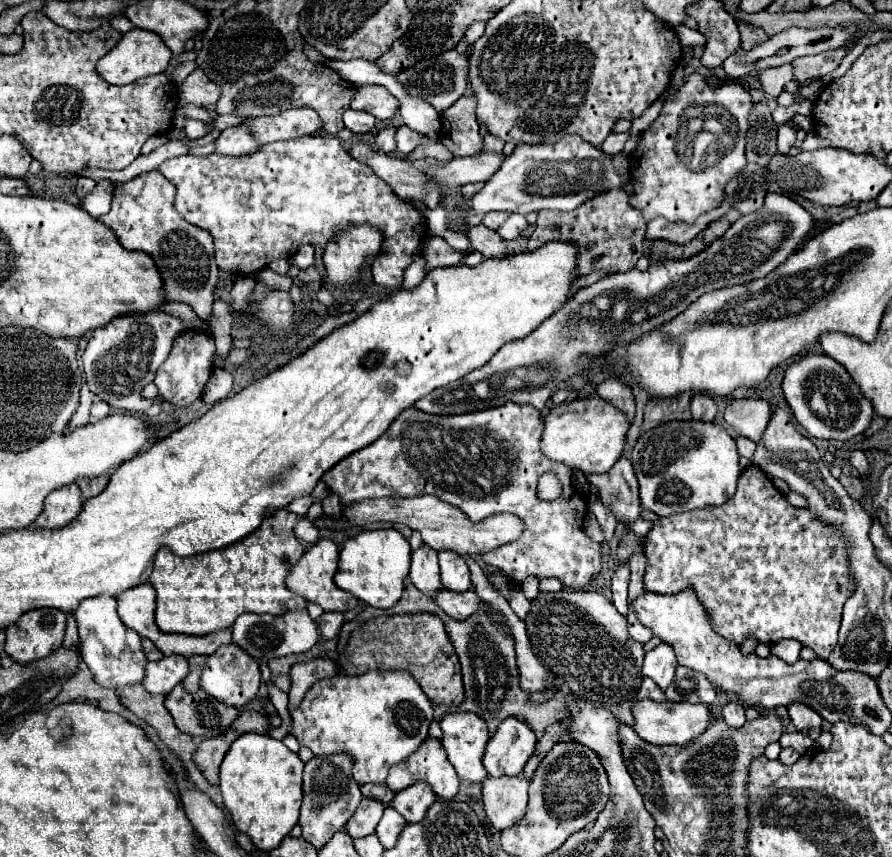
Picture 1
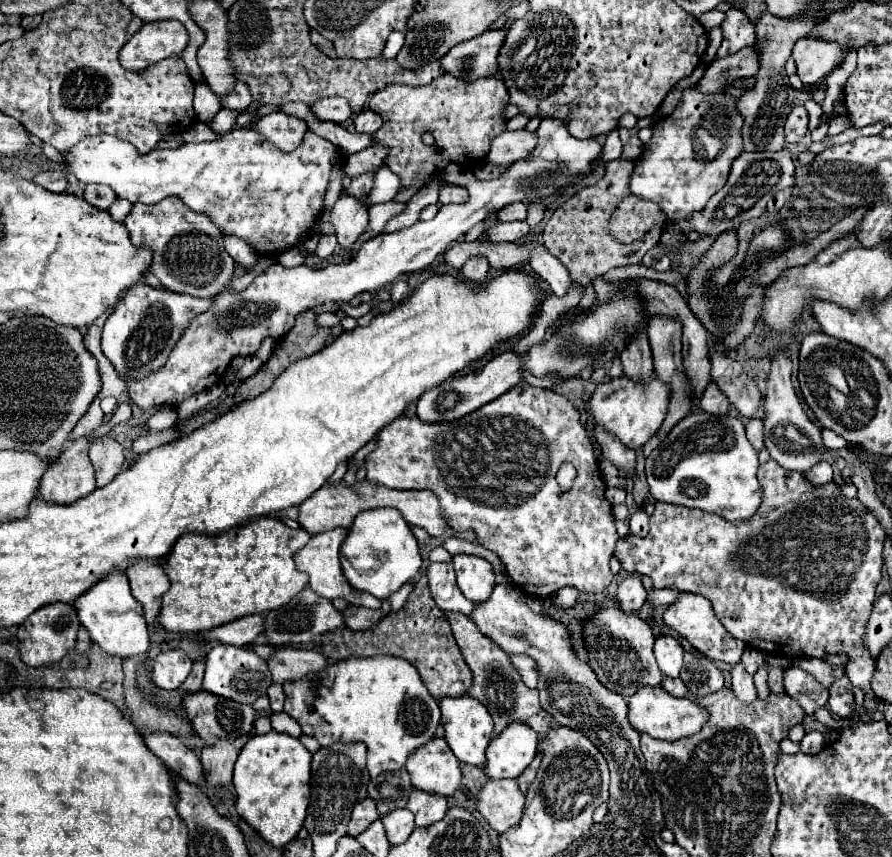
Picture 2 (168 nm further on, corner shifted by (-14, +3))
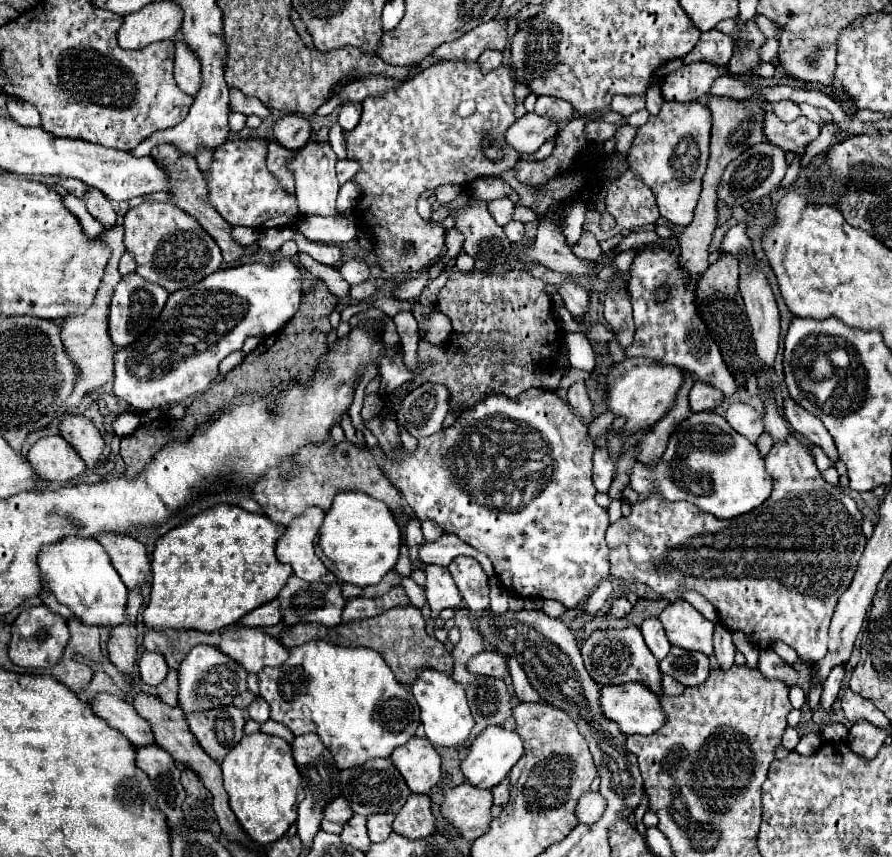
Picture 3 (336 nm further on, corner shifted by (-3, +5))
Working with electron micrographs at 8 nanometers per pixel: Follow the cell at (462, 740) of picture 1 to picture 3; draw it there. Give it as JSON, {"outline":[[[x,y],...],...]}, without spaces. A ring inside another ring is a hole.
{"outline":[[[425,669],[413,681],[411,693],[421,709],[421,723],[431,743],[445,745],[445,747],[459,747],[463,741],[467,741],[475,723],[473,723],[473,717],[471,717],[471,711],[465,699],[465,691],[457,681],[453,681],[447,673]]]}

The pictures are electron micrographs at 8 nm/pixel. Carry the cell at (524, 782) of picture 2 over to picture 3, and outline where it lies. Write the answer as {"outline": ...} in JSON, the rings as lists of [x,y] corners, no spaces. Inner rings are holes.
{"outline":[[[505,779],[503,783],[499,783],[493,789],[493,807],[491,807],[491,819],[497,819],[501,809],[505,807],[505,803],[509,801],[509,781]]]}

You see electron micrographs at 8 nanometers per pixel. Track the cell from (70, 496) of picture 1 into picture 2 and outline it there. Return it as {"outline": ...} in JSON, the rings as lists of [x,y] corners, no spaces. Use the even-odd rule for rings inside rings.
{"outline":[[[104,423],[98,429],[94,429],[90,435],[76,439],[54,463],[54,469],[50,469],[50,473],[46,473],[46,477],[42,479],[40,485],[40,497],[48,503],[58,503],[58,505],[68,505],[74,503],[86,495],[90,495],[96,489],[96,479],[94,479],[94,467],[90,465],[90,457],[88,457],[88,449],[90,449],[90,441],[94,441],[96,437],[106,437],[110,435],[110,425]]]}

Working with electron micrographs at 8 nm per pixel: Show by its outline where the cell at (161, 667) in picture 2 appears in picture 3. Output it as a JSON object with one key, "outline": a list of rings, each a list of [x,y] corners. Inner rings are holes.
{"outline":[[[145,651],[141,655],[141,659],[139,659],[139,677],[141,677],[143,683],[155,687],[157,683],[161,683],[165,679],[167,671],[169,671],[169,667],[167,667],[161,653],[147,653]]]}

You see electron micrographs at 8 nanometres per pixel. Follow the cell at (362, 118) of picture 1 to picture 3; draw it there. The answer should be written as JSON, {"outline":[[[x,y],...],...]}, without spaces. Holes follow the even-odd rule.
{"outline":[[[343,103],[339,107],[339,119],[337,123],[341,125],[343,131],[351,131],[361,119],[361,103]]]}

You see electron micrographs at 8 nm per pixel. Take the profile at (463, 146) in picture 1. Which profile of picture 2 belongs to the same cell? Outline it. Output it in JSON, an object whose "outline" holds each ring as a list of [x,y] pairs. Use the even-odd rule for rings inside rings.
{"outline":[[[440,75],[430,85],[422,87],[386,85],[370,97],[368,107],[384,119],[374,139],[392,149],[386,157],[386,165],[402,179],[404,187],[410,187],[418,173],[436,173],[444,169],[446,161],[462,165],[478,163],[488,153],[490,141],[504,131],[506,119],[502,117],[502,109],[506,103],[506,85],[502,85],[500,79],[484,77],[468,85],[450,75]],[[422,131],[434,133],[438,149],[422,143]]]}

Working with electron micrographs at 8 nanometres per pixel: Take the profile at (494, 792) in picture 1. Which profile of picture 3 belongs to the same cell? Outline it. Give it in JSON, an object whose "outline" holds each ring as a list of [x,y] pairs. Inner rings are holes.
{"outline":[[[463,783],[445,793],[441,815],[463,839],[475,841],[487,833],[491,823],[491,803],[493,795],[489,789],[475,789]]]}

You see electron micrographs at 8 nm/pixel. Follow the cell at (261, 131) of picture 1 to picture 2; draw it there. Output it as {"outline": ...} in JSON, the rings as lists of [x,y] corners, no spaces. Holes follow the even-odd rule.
{"outline":[[[328,97],[328,99],[318,99],[310,105],[314,119],[318,121],[332,121],[332,123],[346,123],[350,119],[350,105],[346,99],[340,97]]]}

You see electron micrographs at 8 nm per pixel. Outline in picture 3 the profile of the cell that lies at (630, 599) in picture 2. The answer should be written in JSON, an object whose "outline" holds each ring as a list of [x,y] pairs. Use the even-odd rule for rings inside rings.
{"outline":[[[619,597],[619,599],[613,601],[611,615],[613,615],[613,617],[627,617],[631,609],[633,609],[633,605],[627,601],[627,597]]]}

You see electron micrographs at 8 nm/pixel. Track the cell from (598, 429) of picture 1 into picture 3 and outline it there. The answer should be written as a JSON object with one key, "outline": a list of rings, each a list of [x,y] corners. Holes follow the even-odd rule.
{"outline":[[[633,357],[615,365],[607,375],[607,391],[609,391],[609,409],[617,417],[625,417],[625,433],[637,433],[645,427],[655,425],[673,405],[677,391],[681,389],[685,379],[685,371],[677,365],[657,363],[649,357]]]}

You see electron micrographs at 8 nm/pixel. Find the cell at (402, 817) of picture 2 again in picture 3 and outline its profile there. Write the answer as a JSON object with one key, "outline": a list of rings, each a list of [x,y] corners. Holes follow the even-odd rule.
{"outline":[[[379,813],[379,815],[369,815],[367,817],[367,833],[371,841],[383,841],[391,835],[391,823],[393,815],[391,813]]]}

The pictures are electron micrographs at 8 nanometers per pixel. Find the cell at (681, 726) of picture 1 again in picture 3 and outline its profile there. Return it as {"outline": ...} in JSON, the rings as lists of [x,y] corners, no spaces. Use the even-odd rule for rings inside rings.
{"outline":[[[641,683],[603,685],[599,691],[599,707],[625,735],[651,735],[663,725],[659,697]]]}

